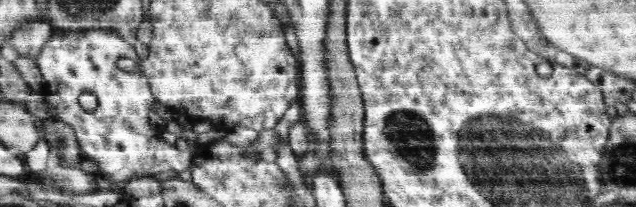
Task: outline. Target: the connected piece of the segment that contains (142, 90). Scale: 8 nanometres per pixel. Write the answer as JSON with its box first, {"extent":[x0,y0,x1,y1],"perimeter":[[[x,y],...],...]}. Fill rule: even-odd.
{"extent":[36,30,194,187],"perimeter":[[[77,30],[69,31],[65,36],[52,37],[43,45],[36,58],[36,65],[42,75],[45,76],[47,92],[45,94],[49,106],[53,106],[57,112],[67,112],[67,124],[74,130],[75,140],[83,148],[84,158],[97,163],[97,173],[109,176],[111,185],[123,187],[130,180],[141,177],[164,177],[176,175],[187,170],[192,165],[194,155],[191,150],[179,150],[174,144],[163,140],[160,128],[151,126],[147,114],[151,112],[151,106],[155,103],[155,97],[151,93],[149,80],[143,72],[125,72],[117,66],[119,58],[131,58],[139,63],[139,56],[135,47],[129,42],[109,30]],[[81,94],[95,94],[97,96],[97,108],[93,112],[83,110],[79,106]]]}

